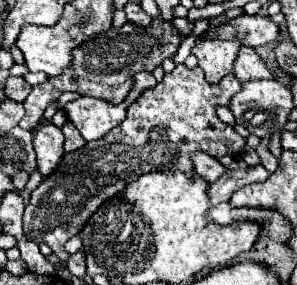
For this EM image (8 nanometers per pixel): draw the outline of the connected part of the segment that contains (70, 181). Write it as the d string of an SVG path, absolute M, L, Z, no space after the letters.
M184 64L176 66L170 74L164 74L164 80L154 86L152 90L146 90L130 108L126 120L116 126L110 134L106 134L102 140L88 142L82 150L64 154L60 166L56 172L42 180L42 184L30 194L30 202L24 210L24 234L28 240L36 244L48 244L56 256L68 256L64 250L64 244L68 238L76 236L88 222L88 218L114 194L122 192L130 182L138 180L140 174L148 172L162 172L162 170L182 170L186 174L192 174L192 162L190 154L194 150L204 150L206 154L218 158L218 156L238 156L240 150L246 144L246 138L234 132L230 124L224 124L216 116L216 106L228 106L230 98L240 90L242 84L236 78L234 72L230 72L220 84L208 84L204 78L204 72L200 68L188 70Z

